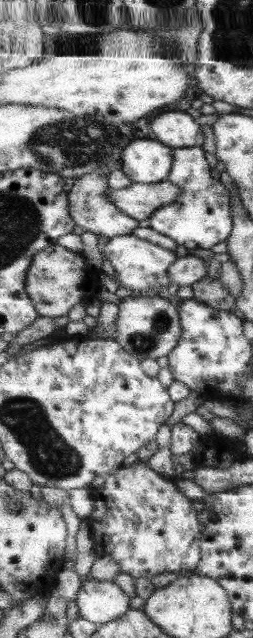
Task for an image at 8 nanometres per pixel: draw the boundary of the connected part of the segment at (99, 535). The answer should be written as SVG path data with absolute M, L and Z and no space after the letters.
M138 460L132 465L124 467L122 466L115 474L108 475L103 486L94 490L94 498L95 512L90 518L90 525L93 528L92 532L94 542L96 543L95 551L99 556L112 556L120 564L122 572L129 573L135 578L144 577L149 578L152 581L153 577L163 573L178 573L178 571L191 570L194 571L198 567L198 564L201 563L201 542L203 539L203 529L199 518L199 513L196 512L194 505L192 505L192 499L186 497L186 495L183 495L182 492L178 490L174 479L166 477L166 475L158 474L156 471L152 471L146 461L142 462Z

